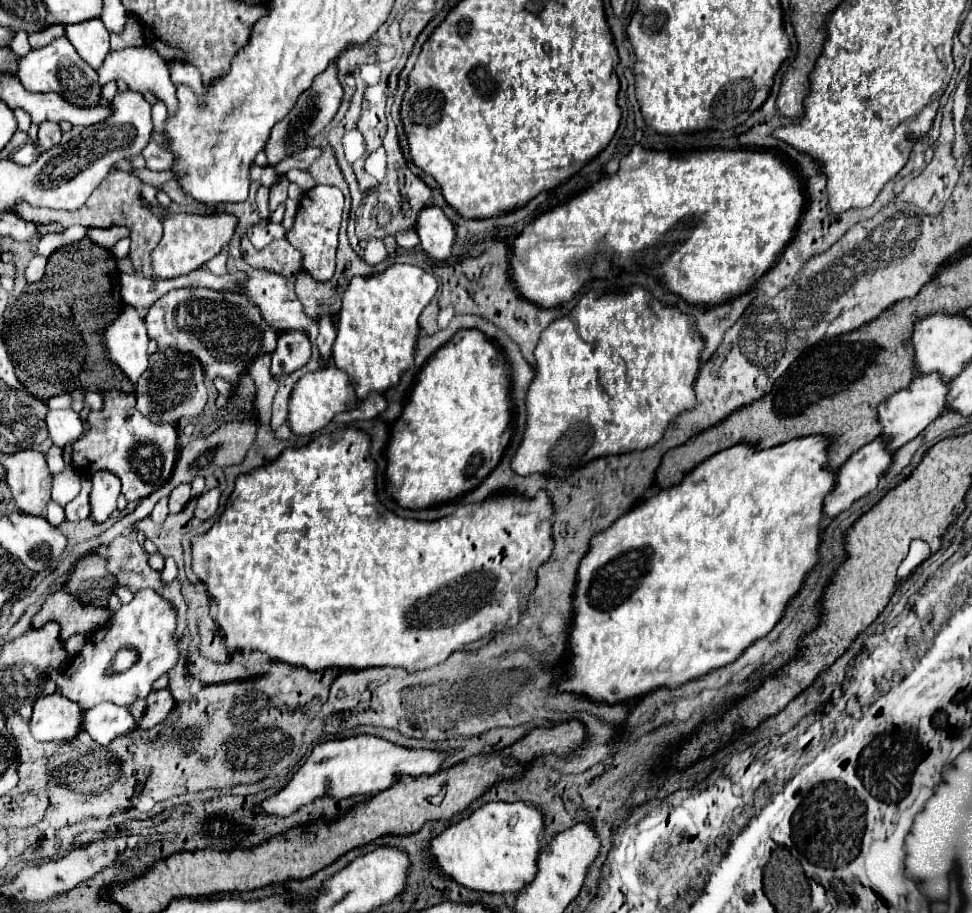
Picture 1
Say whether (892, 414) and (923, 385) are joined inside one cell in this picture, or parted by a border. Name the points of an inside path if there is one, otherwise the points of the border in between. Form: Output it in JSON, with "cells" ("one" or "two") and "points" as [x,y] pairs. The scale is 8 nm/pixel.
{"cells":"one","points":[[906,401]]}

